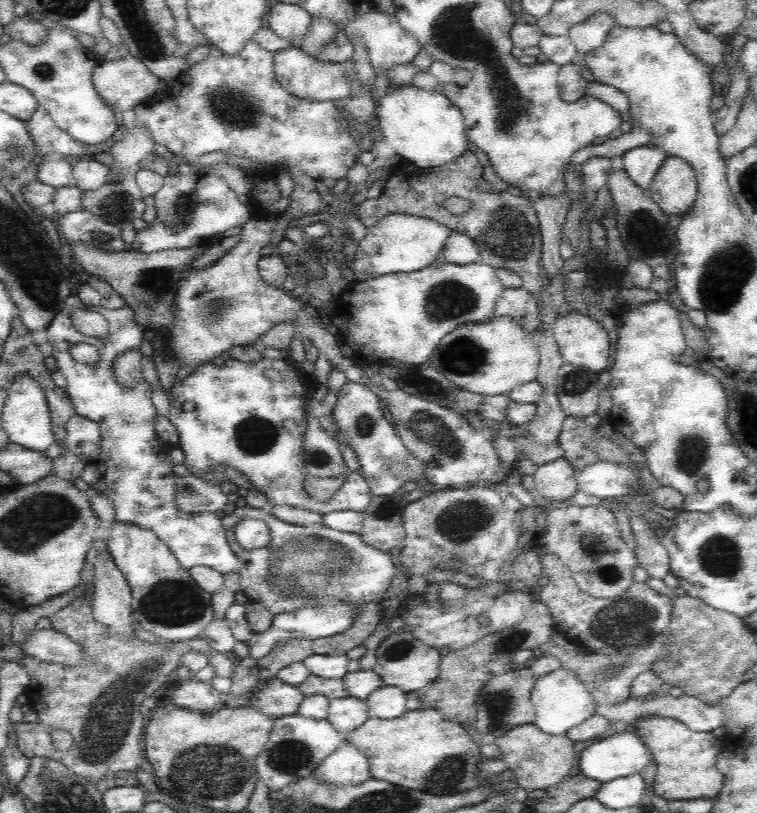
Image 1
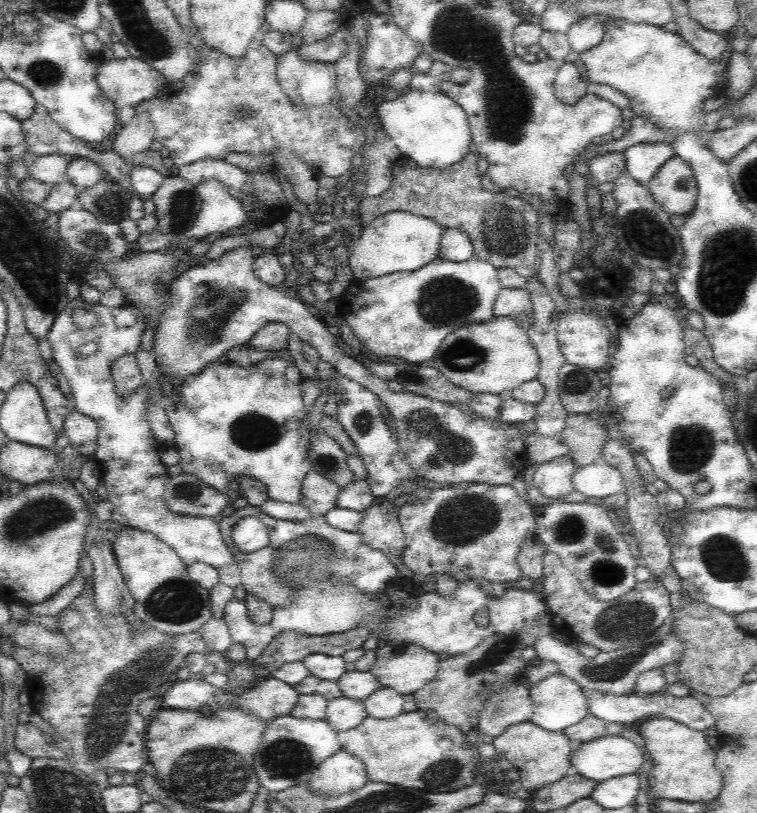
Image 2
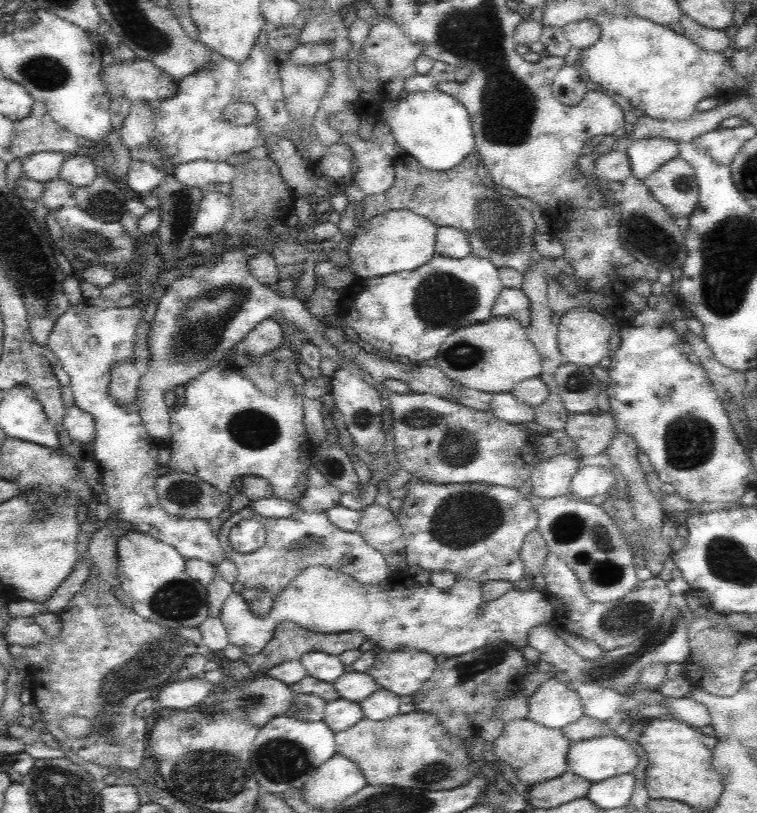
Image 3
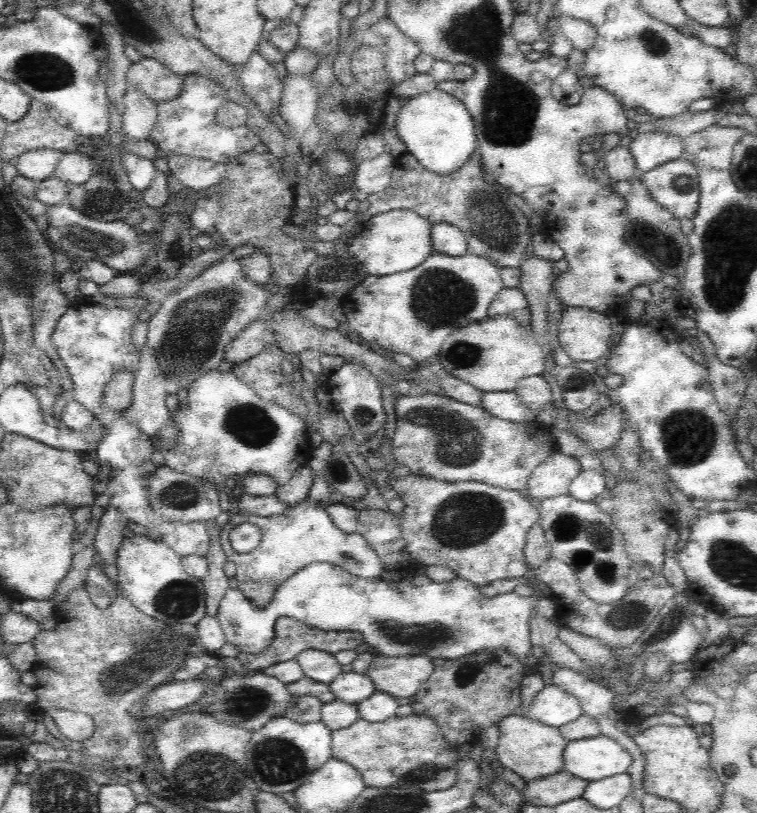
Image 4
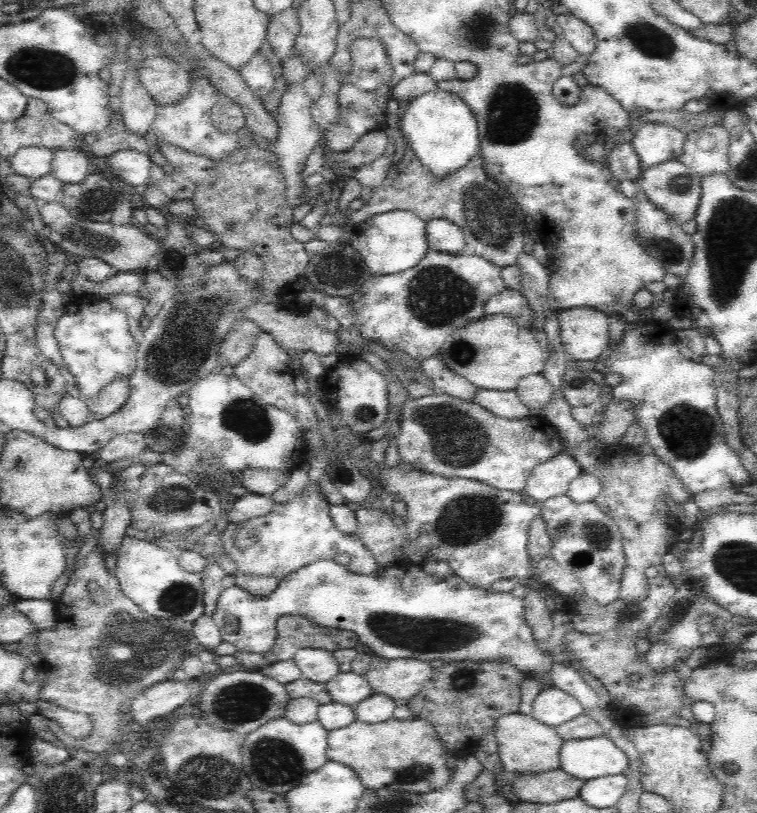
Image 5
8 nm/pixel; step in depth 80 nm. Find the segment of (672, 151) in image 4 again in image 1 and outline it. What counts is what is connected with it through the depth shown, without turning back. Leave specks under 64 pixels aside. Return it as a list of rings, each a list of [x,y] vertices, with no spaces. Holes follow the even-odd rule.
[[[659,145],[639,146],[624,152],[623,169],[640,188],[648,189],[666,157],[666,151]]]

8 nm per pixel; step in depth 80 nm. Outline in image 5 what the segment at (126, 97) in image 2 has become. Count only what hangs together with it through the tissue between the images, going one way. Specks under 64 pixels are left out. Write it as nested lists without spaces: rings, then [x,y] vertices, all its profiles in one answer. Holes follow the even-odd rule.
[[[169,56],[146,58],[138,76],[158,107],[180,102],[191,89],[188,68]]]

